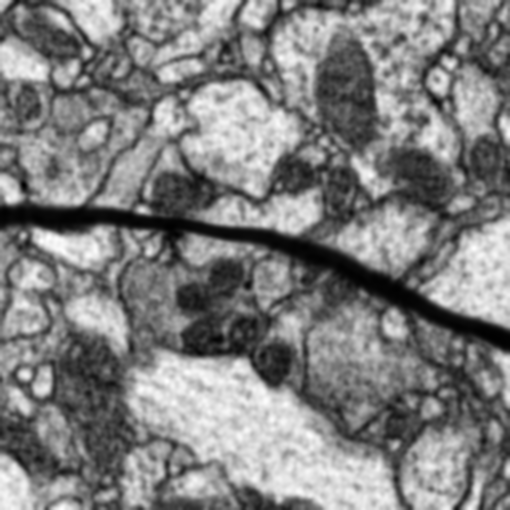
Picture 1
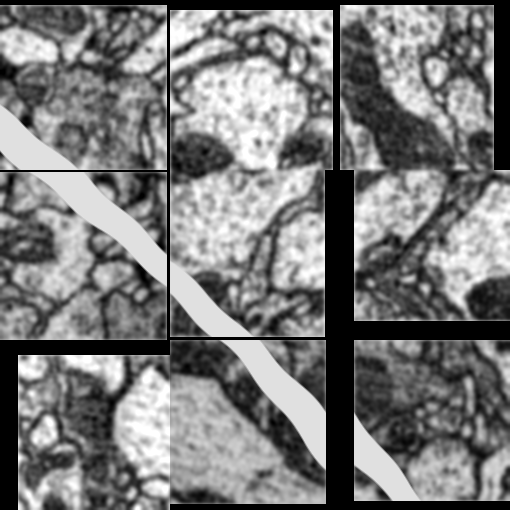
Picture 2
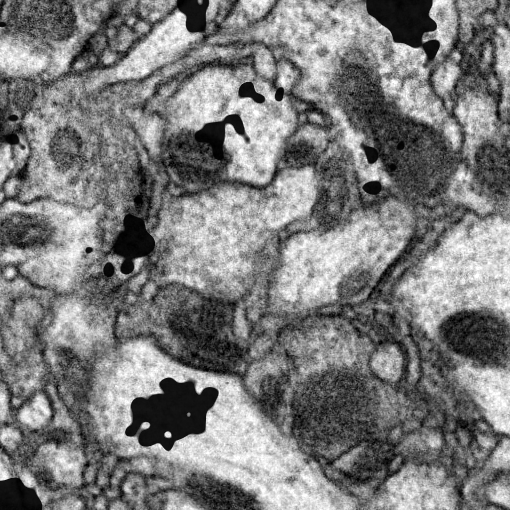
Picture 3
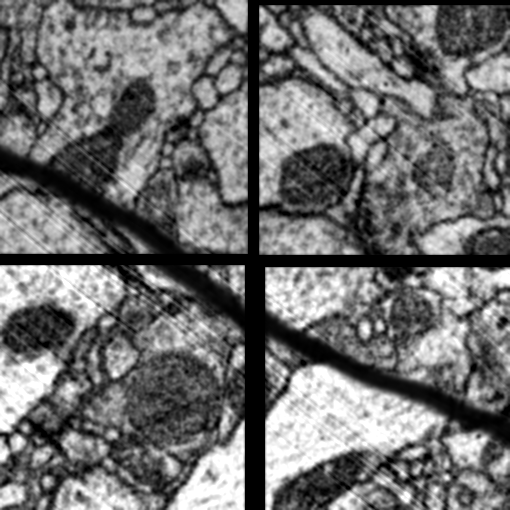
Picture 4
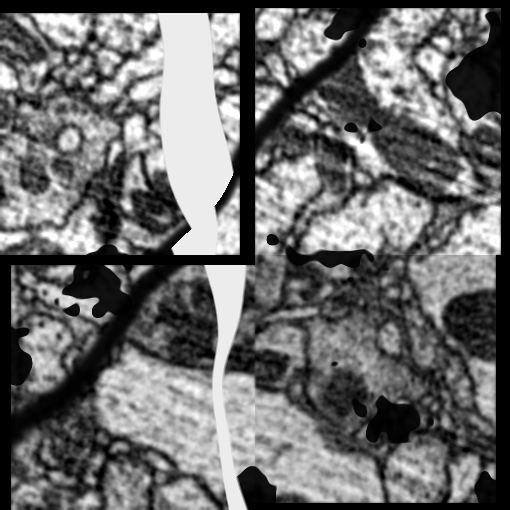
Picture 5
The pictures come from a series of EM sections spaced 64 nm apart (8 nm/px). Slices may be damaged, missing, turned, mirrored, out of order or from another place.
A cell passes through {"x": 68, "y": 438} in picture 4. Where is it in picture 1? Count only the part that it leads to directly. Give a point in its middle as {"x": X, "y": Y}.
{"x": 431, "y": 408}

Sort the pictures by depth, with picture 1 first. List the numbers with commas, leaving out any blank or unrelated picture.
1, 5, 2, 3, 4

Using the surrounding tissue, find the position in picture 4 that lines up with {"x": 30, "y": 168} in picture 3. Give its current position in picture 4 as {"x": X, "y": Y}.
{"x": 477, "y": 183}

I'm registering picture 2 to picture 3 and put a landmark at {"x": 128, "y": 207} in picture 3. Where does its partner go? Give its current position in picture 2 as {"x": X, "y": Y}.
{"x": 134, "y": 199}

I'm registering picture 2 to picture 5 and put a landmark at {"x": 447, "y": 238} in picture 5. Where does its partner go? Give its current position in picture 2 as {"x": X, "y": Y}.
{"x": 472, "y": 206}

